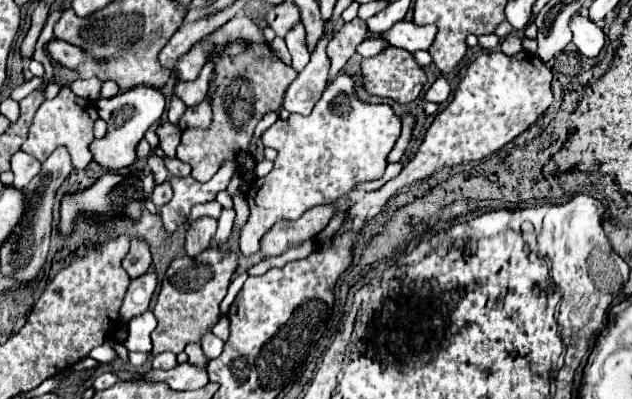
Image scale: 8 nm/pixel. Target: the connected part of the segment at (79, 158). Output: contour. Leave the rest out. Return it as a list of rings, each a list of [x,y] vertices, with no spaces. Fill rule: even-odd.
[[[64,84],[56,98],[44,100],[42,106],[38,108],[34,122],[30,126],[28,140],[22,144],[22,150],[32,154],[36,160],[44,162],[58,146],[66,146],[74,158],[74,168],[86,168],[88,162],[92,160],[90,144],[94,142],[94,122],[96,120],[98,120],[96,102],[80,100],[78,96],[74,96],[70,86]]]

